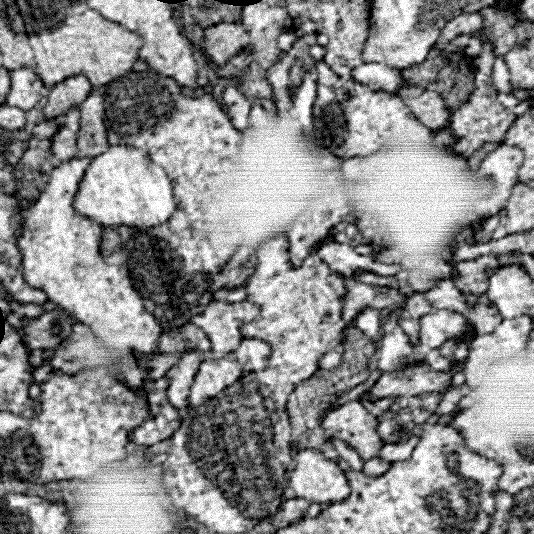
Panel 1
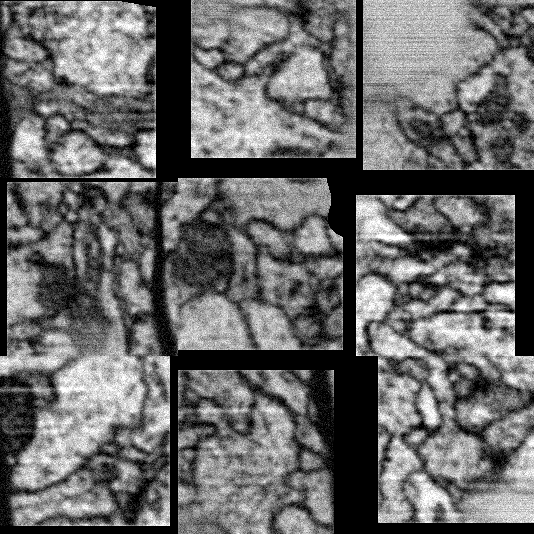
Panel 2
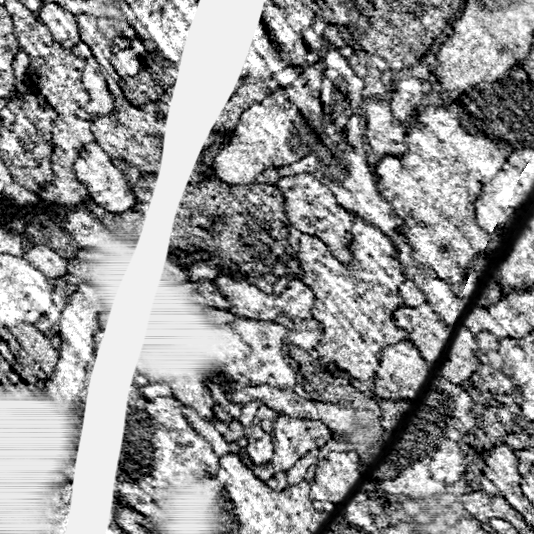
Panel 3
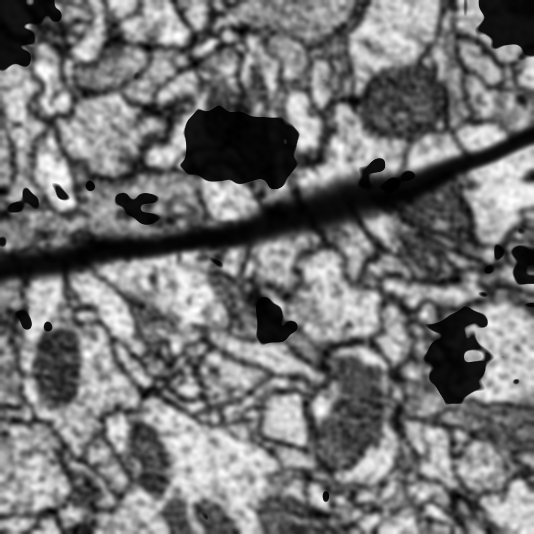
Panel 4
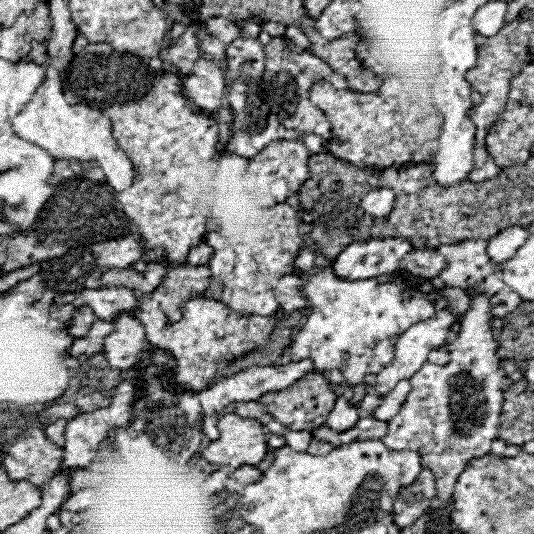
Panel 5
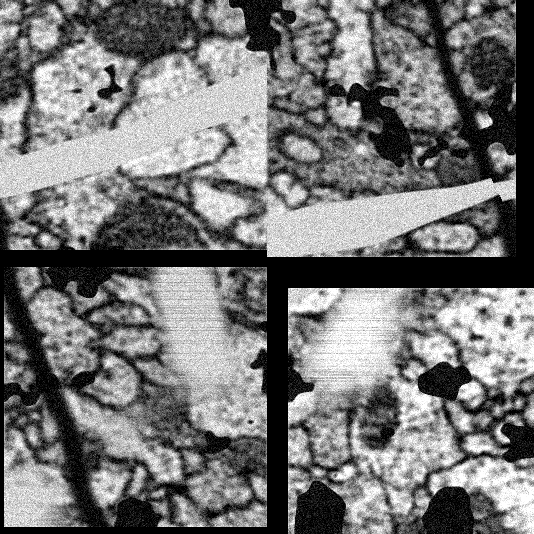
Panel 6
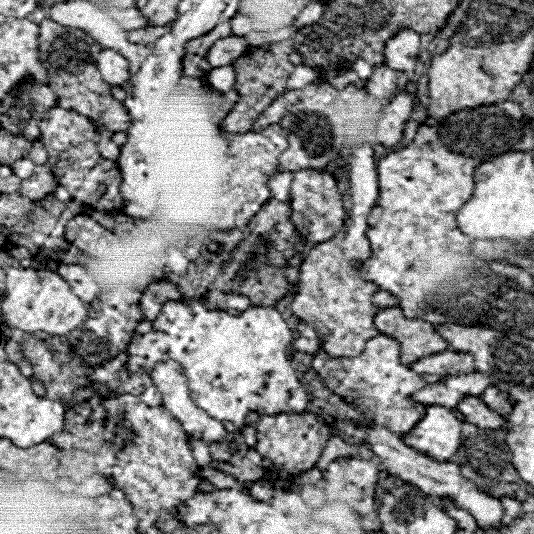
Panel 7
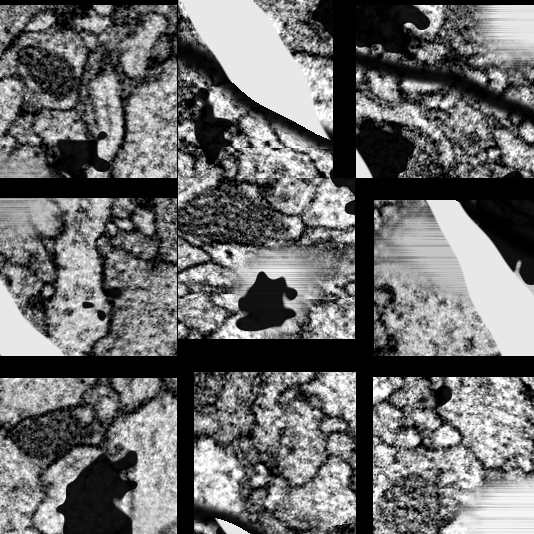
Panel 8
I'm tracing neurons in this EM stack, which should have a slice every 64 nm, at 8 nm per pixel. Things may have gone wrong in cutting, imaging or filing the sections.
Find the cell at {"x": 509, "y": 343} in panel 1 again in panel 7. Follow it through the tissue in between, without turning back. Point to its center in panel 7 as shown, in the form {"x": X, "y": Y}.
{"x": 169, "y": 378}

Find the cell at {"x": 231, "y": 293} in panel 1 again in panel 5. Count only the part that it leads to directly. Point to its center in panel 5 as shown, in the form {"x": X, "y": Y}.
{"x": 197, "y": 256}

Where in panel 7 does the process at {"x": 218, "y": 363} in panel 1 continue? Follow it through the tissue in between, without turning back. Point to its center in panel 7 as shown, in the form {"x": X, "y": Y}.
{"x": 381, "y": 388}

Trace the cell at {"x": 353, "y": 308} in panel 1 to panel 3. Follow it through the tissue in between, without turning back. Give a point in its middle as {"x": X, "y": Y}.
{"x": 247, "y": 302}

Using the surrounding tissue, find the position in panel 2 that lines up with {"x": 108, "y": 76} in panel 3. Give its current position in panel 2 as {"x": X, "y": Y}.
{"x": 442, "y": 399}

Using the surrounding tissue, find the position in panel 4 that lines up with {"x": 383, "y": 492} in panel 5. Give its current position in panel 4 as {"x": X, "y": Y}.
{"x": 141, "y": 458}

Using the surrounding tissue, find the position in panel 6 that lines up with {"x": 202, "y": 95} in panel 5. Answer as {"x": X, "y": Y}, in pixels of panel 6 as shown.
{"x": 47, "y": 43}

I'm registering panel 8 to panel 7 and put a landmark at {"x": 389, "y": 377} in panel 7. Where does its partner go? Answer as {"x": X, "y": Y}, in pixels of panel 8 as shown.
{"x": 346, "y": 505}

